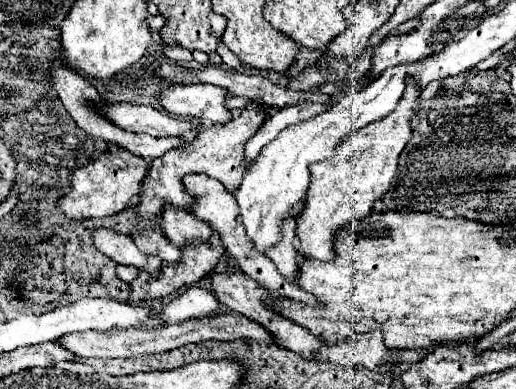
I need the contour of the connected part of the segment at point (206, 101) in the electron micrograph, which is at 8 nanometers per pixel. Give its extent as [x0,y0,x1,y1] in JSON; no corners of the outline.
[159,84,231,124]

